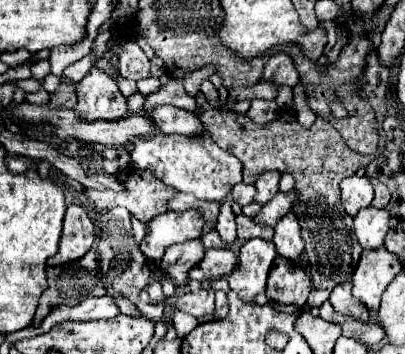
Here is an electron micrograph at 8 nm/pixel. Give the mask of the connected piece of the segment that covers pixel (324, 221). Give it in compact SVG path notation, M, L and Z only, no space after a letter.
M197 94L195 98L203 106L201 122L209 130L211 138L223 150L233 152L233 156L241 160L245 184L253 184L257 176L269 170L293 174L295 196L291 210L299 218L313 286L319 290L333 290L337 284L349 282L363 248L353 236L353 218L343 210L339 198L339 182L355 174L357 168L367 166L373 156L359 156L357 152L349 150L339 132L323 118L317 118L315 124L305 130L291 110L281 110L281 114L271 124L259 126L245 114L213 108L205 102L203 94Z

